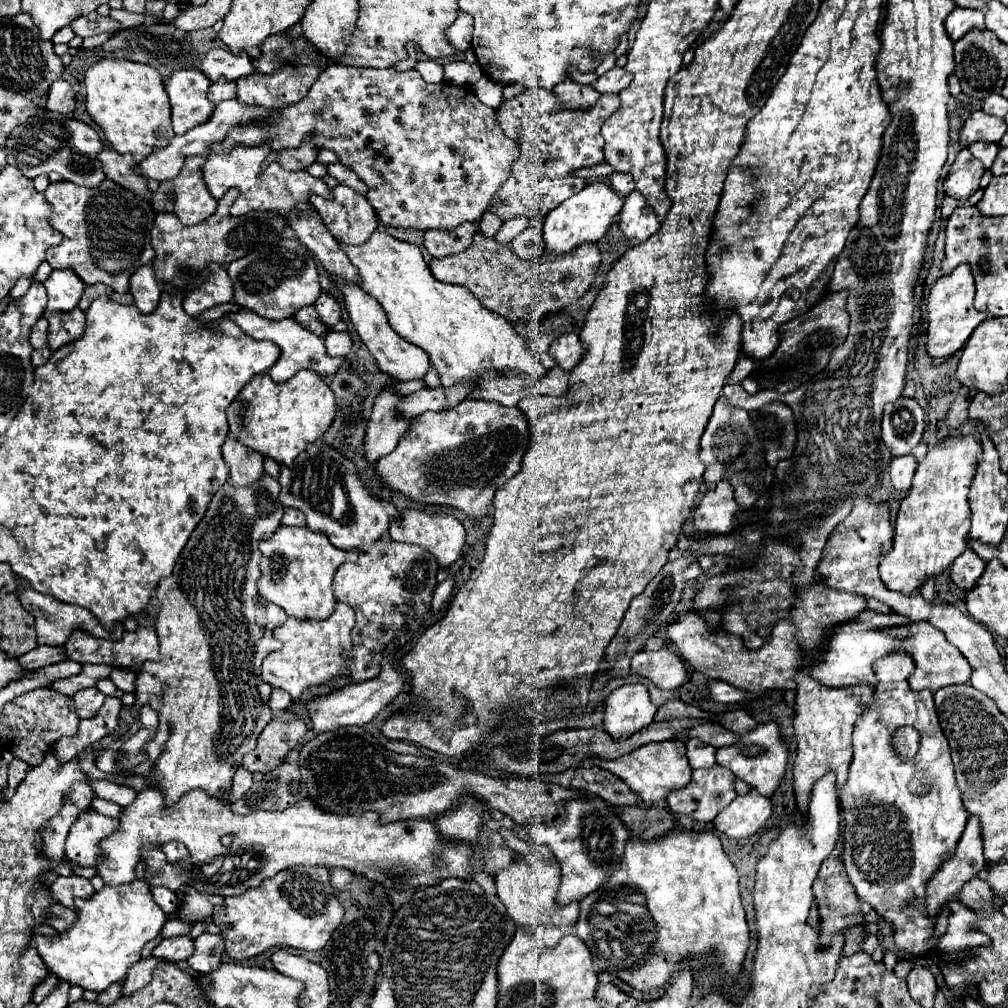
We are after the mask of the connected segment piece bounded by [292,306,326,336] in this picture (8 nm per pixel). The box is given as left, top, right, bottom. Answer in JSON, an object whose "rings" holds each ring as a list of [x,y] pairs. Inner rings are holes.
{"rings":[[[304,306],[304,308],[300,308],[292,318],[294,318],[298,324],[302,324],[306,330],[310,330],[312,334],[316,334],[316,336],[324,336],[324,334],[326,334],[326,328],[324,328],[324,324],[318,320],[318,314],[316,314],[316,308],[314,308],[314,306]]]}

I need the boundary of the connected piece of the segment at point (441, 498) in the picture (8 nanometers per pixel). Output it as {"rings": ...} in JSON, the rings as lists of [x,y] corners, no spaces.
{"rings":[[[464,400],[464,404],[442,410],[442,412],[426,412],[416,416],[410,422],[410,428],[400,438],[398,446],[390,456],[382,456],[376,464],[376,474],[390,488],[400,490],[420,504],[440,504],[454,506],[464,510],[472,518],[480,518],[488,512],[492,498],[498,488],[502,488],[510,478],[520,472],[522,456],[530,444],[530,424],[526,414],[520,408],[508,408],[496,402],[486,400]]]}

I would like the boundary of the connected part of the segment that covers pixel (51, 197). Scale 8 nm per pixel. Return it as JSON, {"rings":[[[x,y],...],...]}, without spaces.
{"rings":[[[108,178],[98,188],[82,188],[66,180],[52,182],[44,196],[54,206],[50,224],[64,234],[62,244],[46,252],[46,260],[52,268],[72,268],[86,284],[102,282],[116,292],[128,292],[132,272],[152,264],[148,232],[152,230],[156,212],[150,202]]]}

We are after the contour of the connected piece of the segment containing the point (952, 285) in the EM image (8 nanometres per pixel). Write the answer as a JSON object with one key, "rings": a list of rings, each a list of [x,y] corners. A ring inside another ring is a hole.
{"rings":[[[962,264],[956,270],[952,270],[948,276],[942,276],[936,280],[936,284],[930,290],[928,304],[926,304],[928,306],[926,312],[930,312],[928,354],[932,358],[944,362],[950,354],[960,350],[966,344],[966,340],[970,338],[970,334],[974,332],[974,328],[988,318],[986,312],[980,312],[974,308],[972,300],[974,300],[974,280],[972,280],[972,272],[970,272],[968,264]]]}

